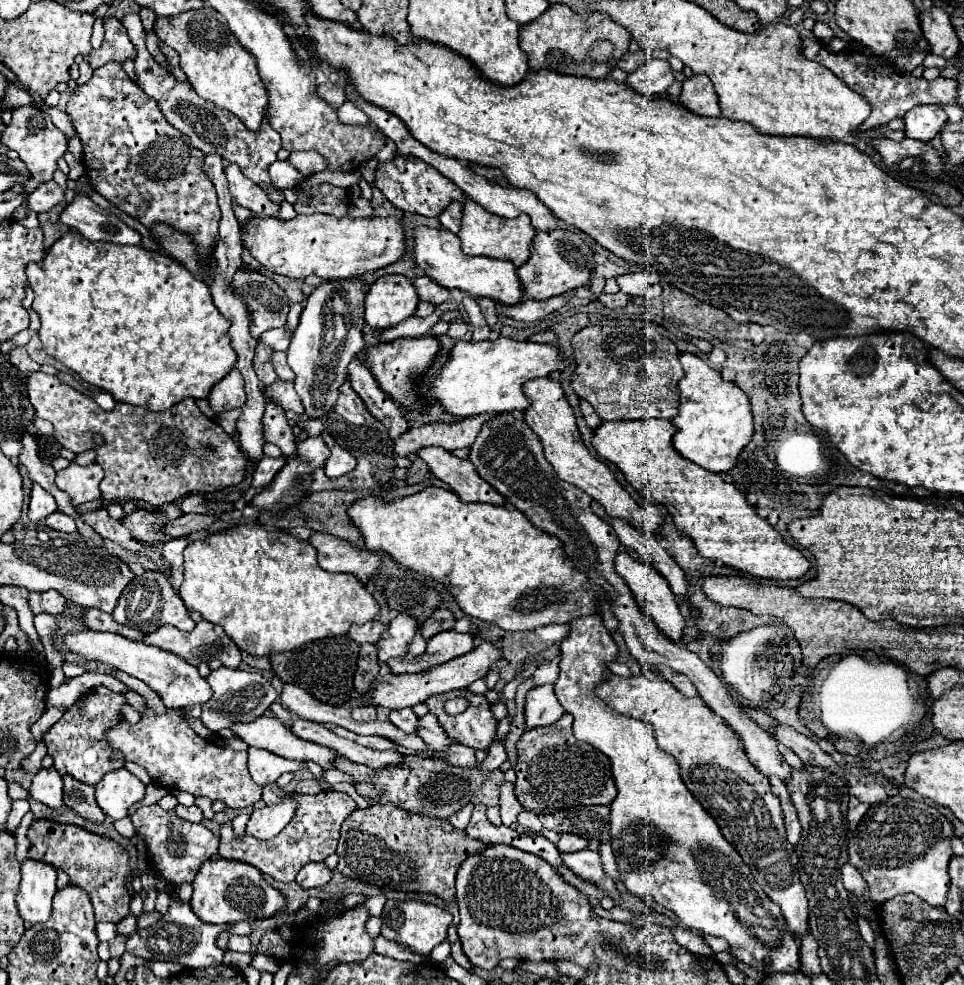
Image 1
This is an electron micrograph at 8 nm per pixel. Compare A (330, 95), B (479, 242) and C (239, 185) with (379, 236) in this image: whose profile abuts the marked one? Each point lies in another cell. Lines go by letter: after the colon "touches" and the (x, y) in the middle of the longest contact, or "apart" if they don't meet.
A: apart
B: apart
C: touches (265, 214)

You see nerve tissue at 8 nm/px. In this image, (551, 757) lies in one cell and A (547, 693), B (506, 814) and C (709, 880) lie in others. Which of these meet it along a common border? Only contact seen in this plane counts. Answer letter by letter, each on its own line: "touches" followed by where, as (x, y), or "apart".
A: touches (547, 725)
B: touches (517, 798)
C: touches (599, 750)

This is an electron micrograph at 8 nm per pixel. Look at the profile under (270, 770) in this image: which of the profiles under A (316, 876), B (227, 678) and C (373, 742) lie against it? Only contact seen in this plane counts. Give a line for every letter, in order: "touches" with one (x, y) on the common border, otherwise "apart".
A: apart
B: apart
C: apart

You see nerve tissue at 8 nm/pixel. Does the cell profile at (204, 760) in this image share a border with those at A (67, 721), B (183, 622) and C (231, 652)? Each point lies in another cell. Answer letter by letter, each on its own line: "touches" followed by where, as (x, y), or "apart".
A: touches (110, 744)
B: apart
C: apart

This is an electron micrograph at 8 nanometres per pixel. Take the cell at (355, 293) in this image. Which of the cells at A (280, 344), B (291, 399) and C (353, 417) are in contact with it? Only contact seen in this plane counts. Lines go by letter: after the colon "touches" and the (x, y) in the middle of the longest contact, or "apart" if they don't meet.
A: touches (290, 342)
B: touches (299, 397)
C: touches (336, 399)

